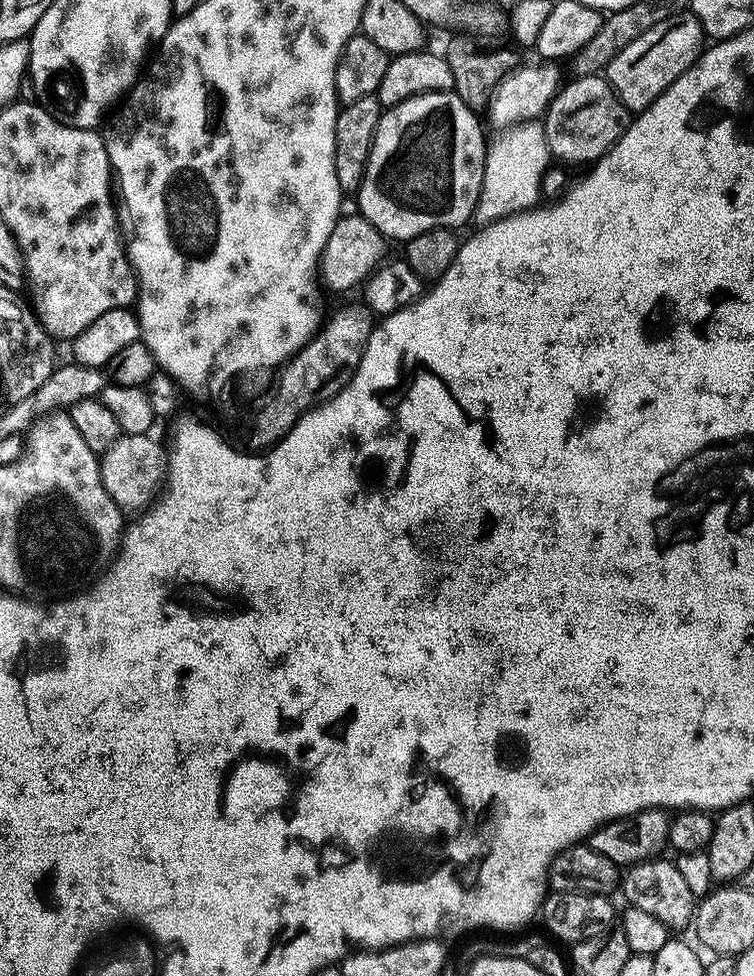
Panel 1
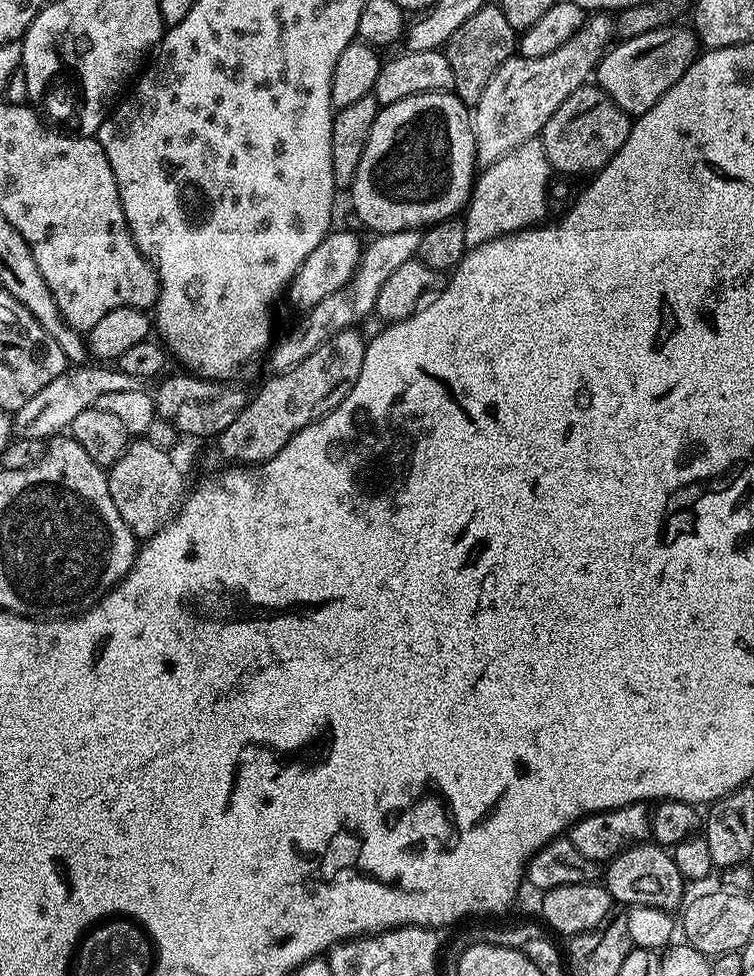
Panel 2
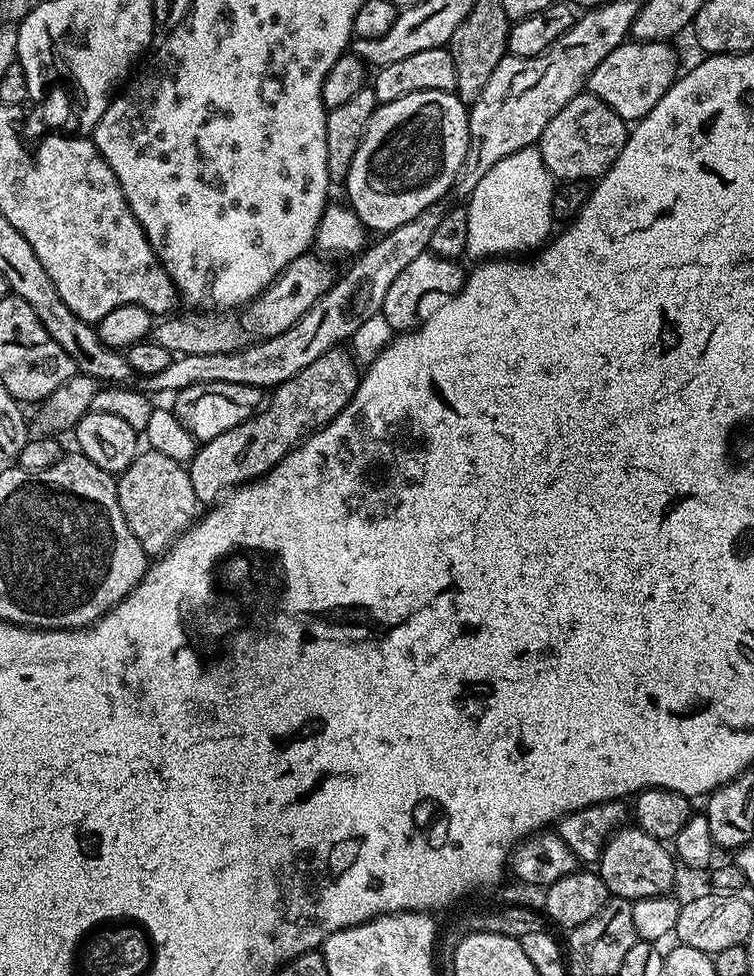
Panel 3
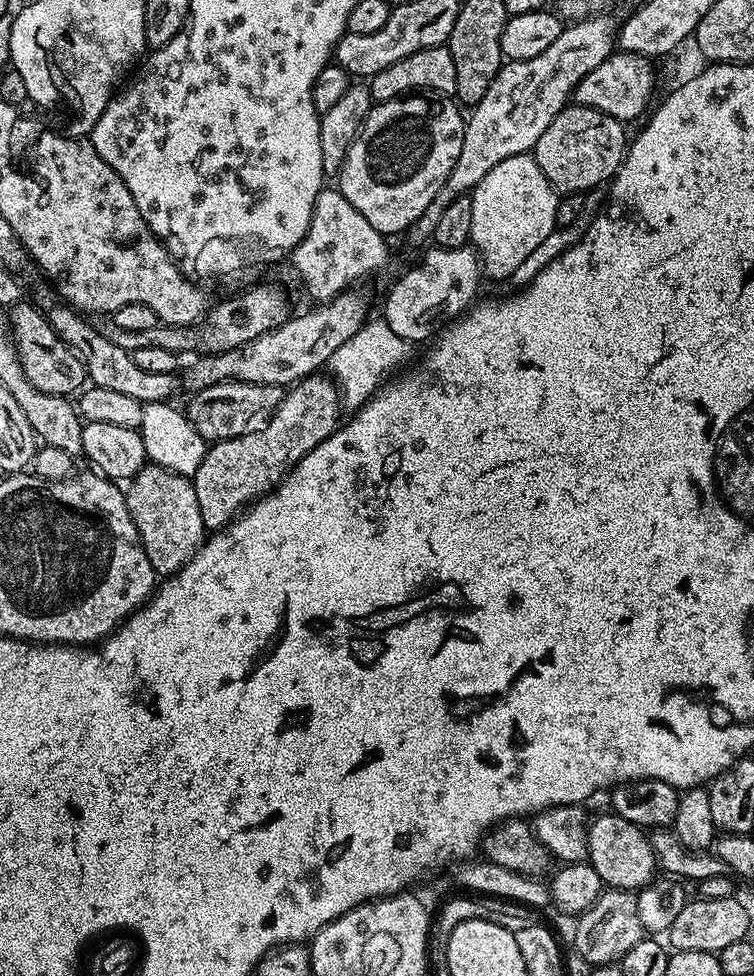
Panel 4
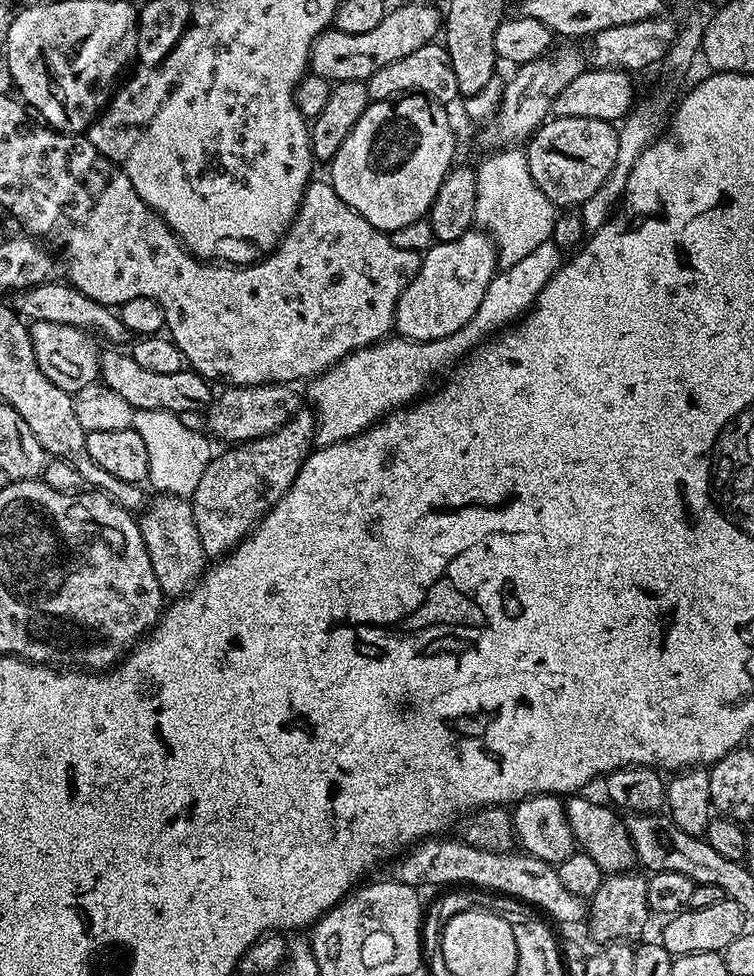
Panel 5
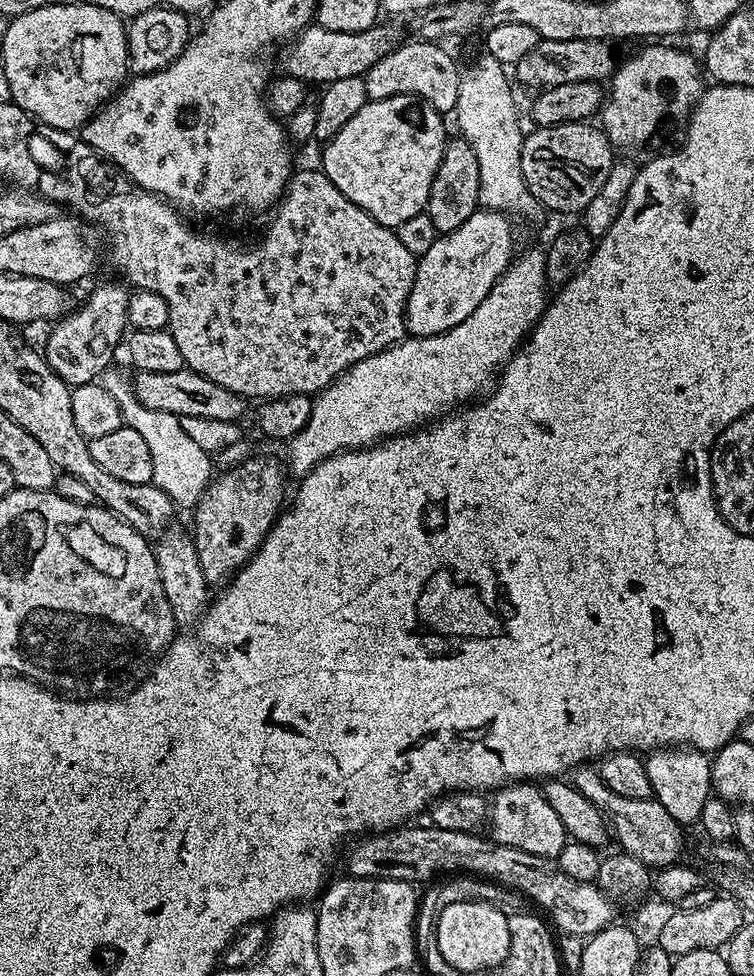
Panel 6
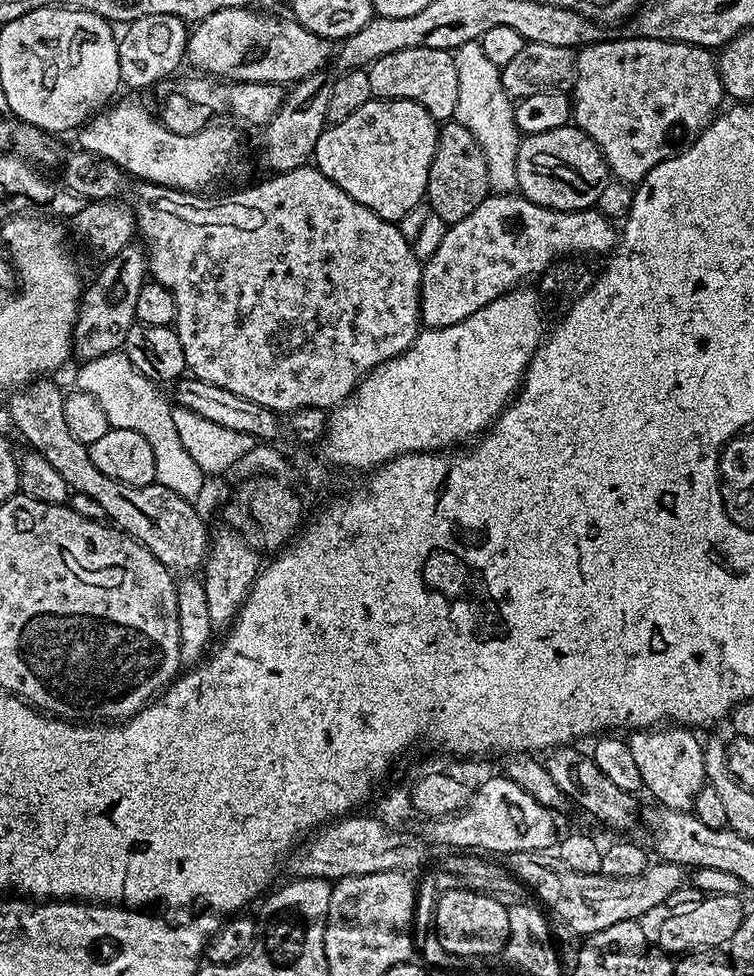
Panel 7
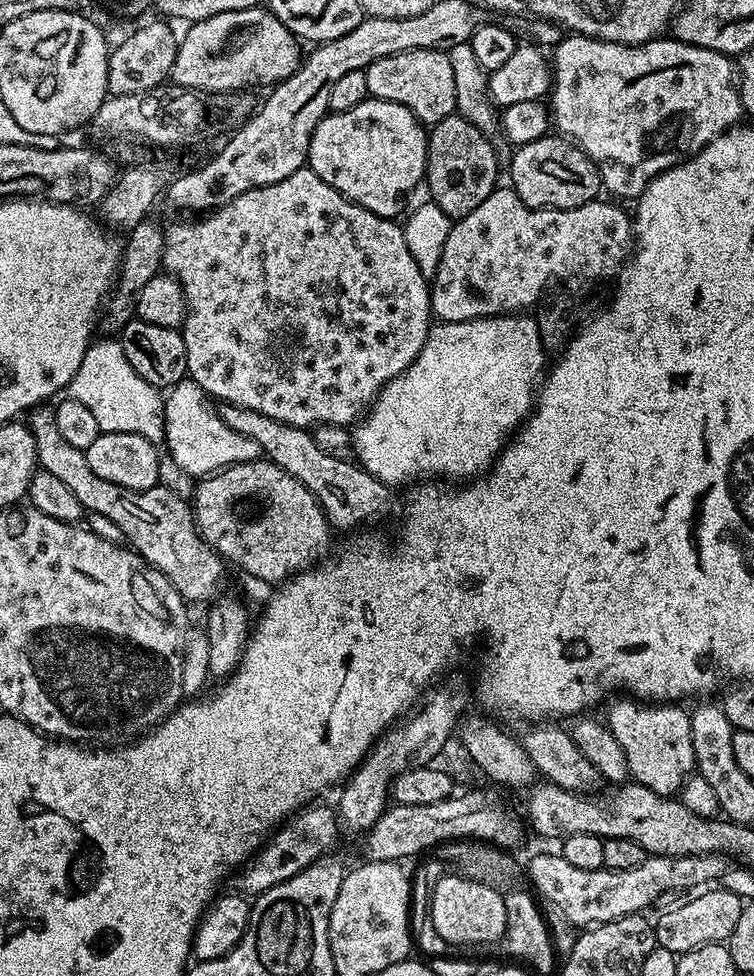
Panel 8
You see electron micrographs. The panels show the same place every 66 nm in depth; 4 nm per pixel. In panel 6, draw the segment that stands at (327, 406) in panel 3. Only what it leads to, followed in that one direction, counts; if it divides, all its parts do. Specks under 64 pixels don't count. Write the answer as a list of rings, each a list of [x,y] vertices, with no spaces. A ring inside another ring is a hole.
[[[249,455],[247,460],[225,468],[208,484],[208,489],[194,506],[196,512],[196,532],[194,539],[198,562],[205,574],[205,581],[210,586],[223,586],[251,560],[267,538],[269,530],[282,511],[284,500],[284,476],[286,468],[283,463],[271,460],[268,456]]]

